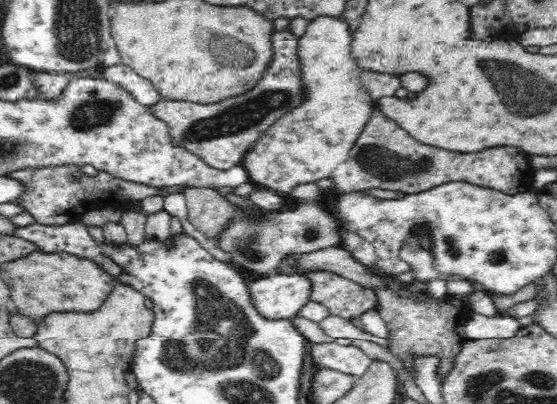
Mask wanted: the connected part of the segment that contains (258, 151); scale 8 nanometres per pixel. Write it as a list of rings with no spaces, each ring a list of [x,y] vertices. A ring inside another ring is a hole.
[[[320,16],[309,21],[305,34],[299,37],[297,50],[301,61],[302,86],[305,89],[301,98],[303,104],[285,114],[281,122],[275,122],[241,160],[241,166],[247,169],[252,182],[288,197],[300,184],[315,183],[321,178],[327,178],[338,165],[347,160],[354,142],[368,123],[372,110],[376,108],[376,102],[371,100],[361,83],[362,70],[351,54],[351,41],[352,32],[341,16]]]

